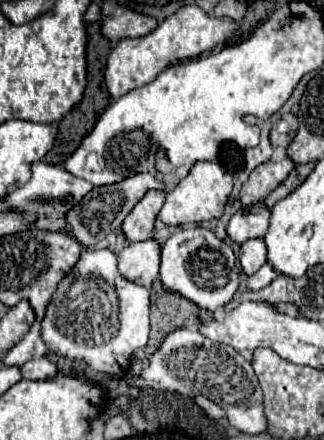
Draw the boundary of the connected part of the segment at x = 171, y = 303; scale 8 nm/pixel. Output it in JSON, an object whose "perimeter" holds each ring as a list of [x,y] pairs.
{"perimeter":[[[158,280],[152,286],[152,312],[150,312],[150,340],[144,348],[144,362],[160,348],[160,342],[172,332],[186,324],[200,322],[200,308],[180,294],[166,292]]]}

